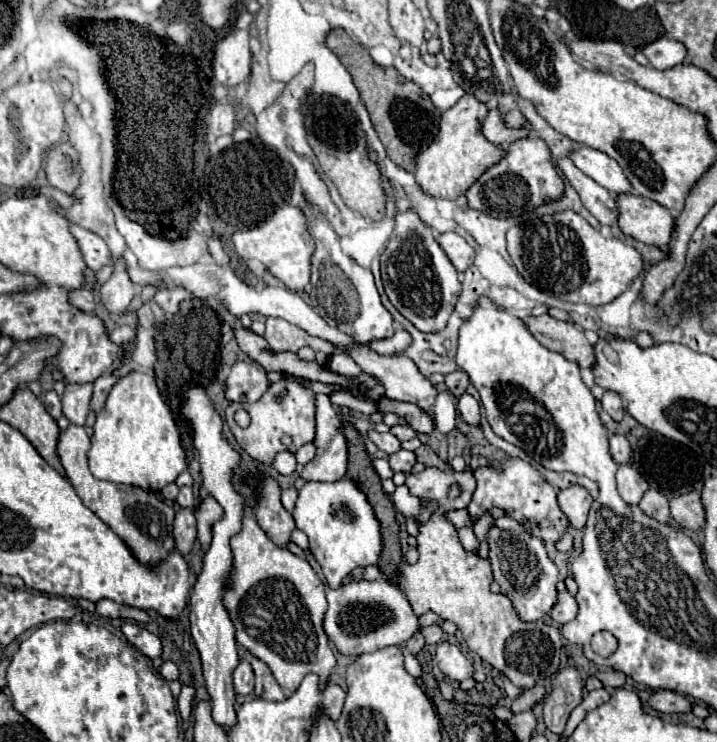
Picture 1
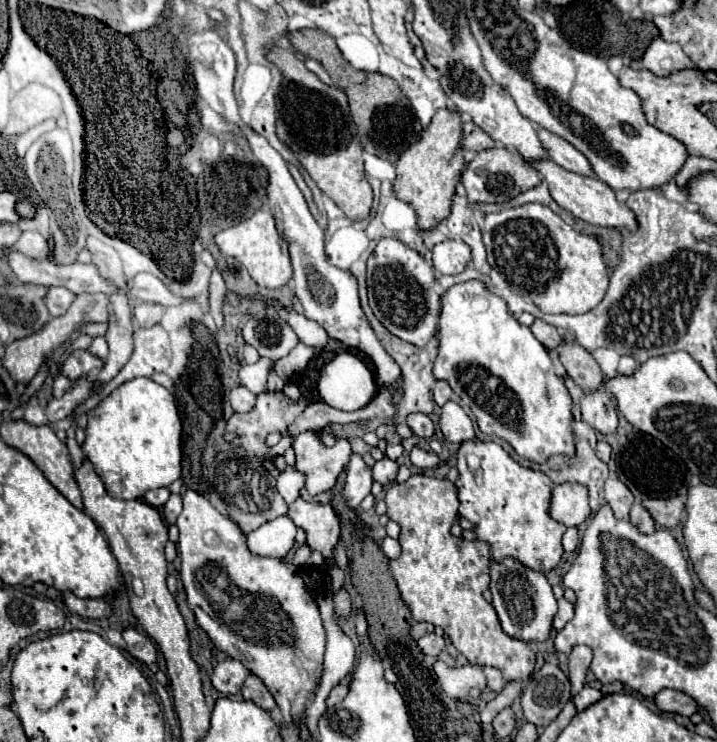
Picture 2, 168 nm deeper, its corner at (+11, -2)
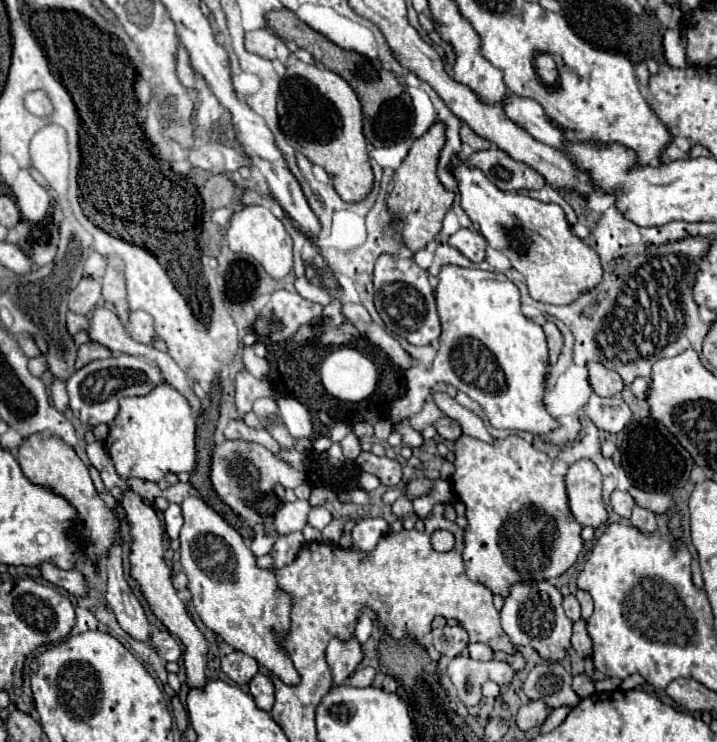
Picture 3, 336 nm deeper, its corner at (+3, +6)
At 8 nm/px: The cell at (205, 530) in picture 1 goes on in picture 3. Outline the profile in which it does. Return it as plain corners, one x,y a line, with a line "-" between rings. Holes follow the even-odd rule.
187,496
181,502
181,514
181,566
189,578
187,588
193,594
193,606
205,626
235,650
255,658
263,670
273,672
285,684
299,684
297,670
279,646
281,636
289,630
291,608
289,596
275,582
273,568
257,568
255,556
241,534
199,496

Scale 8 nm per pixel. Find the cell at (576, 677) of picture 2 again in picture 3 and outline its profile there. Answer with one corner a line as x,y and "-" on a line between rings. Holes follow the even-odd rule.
577,620
573,624
573,638
571,638
571,642
573,642
573,648
577,650
579,656
585,658
585,656
591,654
593,644
591,644
591,638
589,638
589,634
585,630
585,620

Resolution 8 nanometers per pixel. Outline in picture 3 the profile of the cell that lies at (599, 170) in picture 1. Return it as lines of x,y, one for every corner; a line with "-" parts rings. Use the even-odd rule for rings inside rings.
507,92
507,96
501,102
505,114
517,124
521,126
525,132
529,132
535,140
551,146
551,148
561,148
565,146
567,138
563,136
563,132
555,126
551,126
549,118
545,116
543,108
525,96
517,96
513,92

